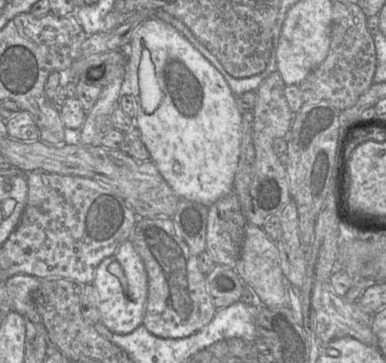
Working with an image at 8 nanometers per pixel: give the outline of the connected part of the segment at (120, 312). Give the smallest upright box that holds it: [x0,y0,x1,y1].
[93,239,148,334]

